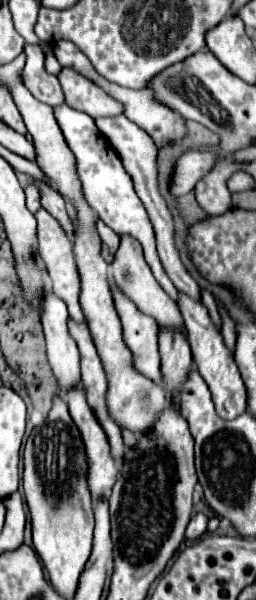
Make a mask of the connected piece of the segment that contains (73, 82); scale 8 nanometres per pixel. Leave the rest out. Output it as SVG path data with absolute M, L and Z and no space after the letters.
M62 68L58 80L70 108L86 112L92 118L122 114L122 104L118 104L118 100L110 98L110 94L98 88L98 84L94 84L88 76L74 72L74 68Z

